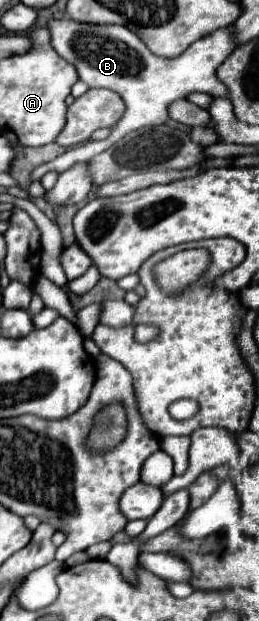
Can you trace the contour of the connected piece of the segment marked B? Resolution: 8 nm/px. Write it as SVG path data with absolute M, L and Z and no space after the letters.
M59 19L49 23L49 31L51 29L53 29L51 33L53 49L77 69L79 79L85 81L89 87L107 87L117 91L123 97L127 111L125 111L125 119L121 119L117 127L113 127L109 139L87 141L81 147L75 147L53 161L39 165L29 175L31 183L39 181L49 171L63 173L75 163L83 163L85 159L89 161L93 155L109 149L113 143L123 139L129 131L137 131L141 127L151 127L151 125L163 125L169 119L169 105L177 99L185 99L189 93L227 97L227 87L217 79L215 71L221 65L221 61L227 59L229 53L233 51L229 27L195 41L187 51L183 51L173 59L161 59L153 55L147 49L147 45L123 25L87 25L71 19Z

